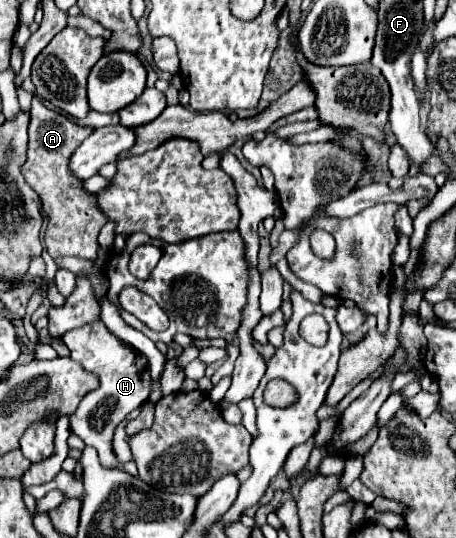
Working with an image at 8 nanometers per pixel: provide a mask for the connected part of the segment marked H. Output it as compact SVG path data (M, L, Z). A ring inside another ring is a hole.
M90 322L86 326L68 330L62 334L62 342L70 350L70 358L76 360L86 372L92 372L98 376L100 386L86 394L78 406L78 410L70 416L70 430L84 440L86 446L92 446L98 450L100 462L108 468L118 468L120 462L112 450L112 434L114 428L142 402L148 400L150 394L150 366L142 352L134 350L132 346L124 344L120 338L116 338L104 322Z

